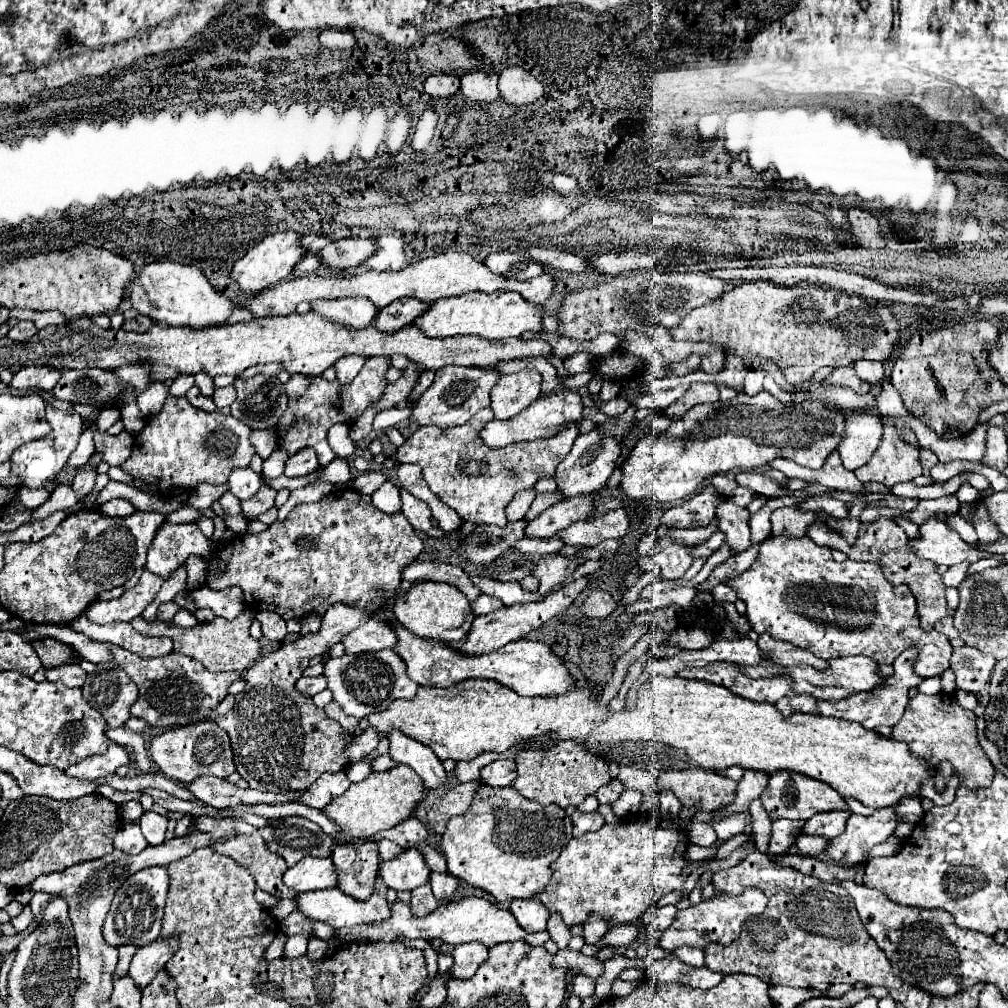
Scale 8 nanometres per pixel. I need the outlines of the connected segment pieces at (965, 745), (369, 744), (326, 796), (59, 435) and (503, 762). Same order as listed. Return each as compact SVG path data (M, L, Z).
M918 693L908 701L902 719L892 727L892 739L904 741L914 757L920 757L928 767L938 767L942 761L950 761L954 773L960 777L960 785L976 791L988 787L994 779L994 767L986 757L978 741L978 727L974 711L962 709L954 695L922 695Z
M368 727L368 729L366 729L360 737L356 737L354 743L346 749L348 763L356 763L356 761L360 761L364 755L372 753L372 751L376 749L376 745L378 745L380 739L382 739L382 735L380 735L376 729Z
M340 771L336 775L324 773L296 801L304 803L304 805L308 805L312 809L324 809L334 797L342 795L348 787L350 787L350 781L348 781L344 771Z
M46 403L46 419L52 423L52 433L46 435L40 441L26 443L24 447L16 449L12 455L12 473L16 473L22 479L22 487L40 487L52 479L60 477L62 467L66 465L70 453L76 449L78 439L82 435L82 417L76 411L60 411L54 409L52 403Z
M498 759L482 769L482 779L486 785L508 787L516 779L516 763L514 759Z

